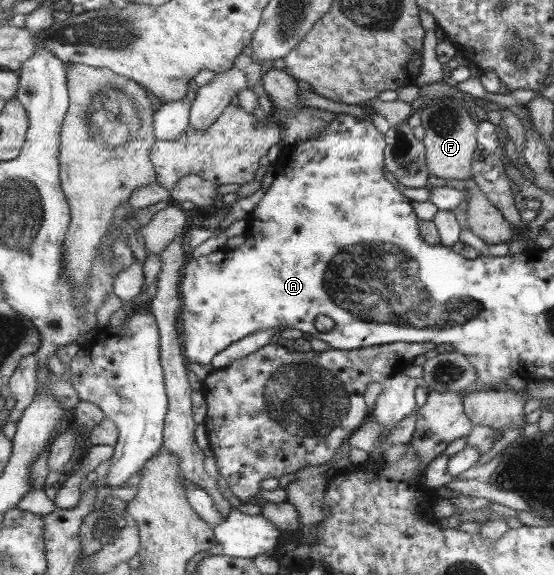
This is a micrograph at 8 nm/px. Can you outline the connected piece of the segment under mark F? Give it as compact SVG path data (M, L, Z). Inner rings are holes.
M451 94L426 103L420 108L421 126L424 138L421 140L424 149L424 161L429 175L440 179L466 179L470 175L472 152L477 147L477 129L468 117L468 111L460 107L460 100L452 99Z

